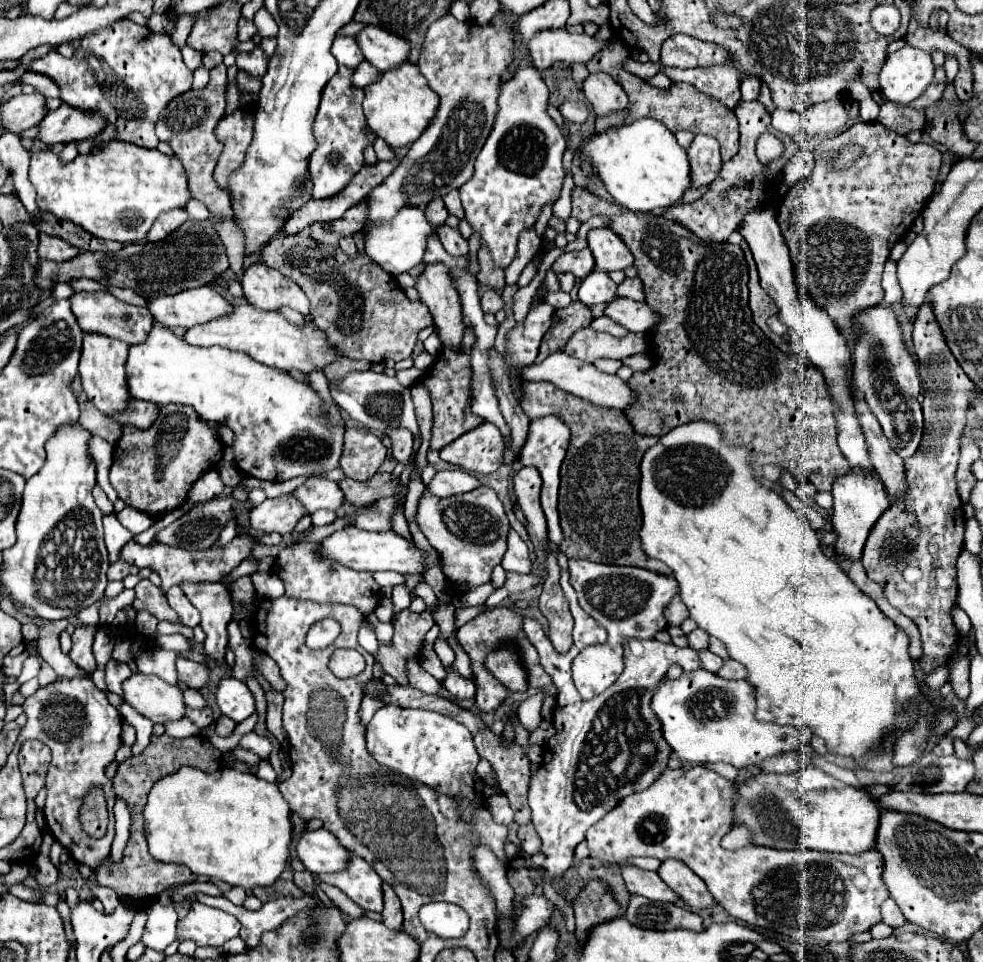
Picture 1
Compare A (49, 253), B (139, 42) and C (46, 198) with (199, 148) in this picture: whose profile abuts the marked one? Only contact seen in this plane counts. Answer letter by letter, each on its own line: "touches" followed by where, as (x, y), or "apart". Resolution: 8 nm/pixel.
A: apart
B: touches (161, 112)
C: touches (185, 175)

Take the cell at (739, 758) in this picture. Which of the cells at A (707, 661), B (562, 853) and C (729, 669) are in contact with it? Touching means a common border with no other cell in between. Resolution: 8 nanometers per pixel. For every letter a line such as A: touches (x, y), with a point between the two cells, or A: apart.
A: touches (708, 670)
B: touches (658, 717)
C: touches (729, 678)

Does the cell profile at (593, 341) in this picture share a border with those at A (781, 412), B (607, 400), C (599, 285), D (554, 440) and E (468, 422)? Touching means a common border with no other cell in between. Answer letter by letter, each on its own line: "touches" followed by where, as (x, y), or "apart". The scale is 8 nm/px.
A: touches (647, 342)
B: touches (576, 357)
C: apart
D: apart
E: apart

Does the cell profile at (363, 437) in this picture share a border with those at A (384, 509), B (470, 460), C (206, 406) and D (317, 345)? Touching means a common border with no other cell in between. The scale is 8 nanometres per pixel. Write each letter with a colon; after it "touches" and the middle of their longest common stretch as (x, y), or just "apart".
A: apart
B: apart
C: touches (342, 446)
D: apart

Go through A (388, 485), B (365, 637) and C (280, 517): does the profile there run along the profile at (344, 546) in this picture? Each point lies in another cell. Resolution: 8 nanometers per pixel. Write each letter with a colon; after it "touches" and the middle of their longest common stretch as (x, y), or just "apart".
A: apart
B: apart
C: apart

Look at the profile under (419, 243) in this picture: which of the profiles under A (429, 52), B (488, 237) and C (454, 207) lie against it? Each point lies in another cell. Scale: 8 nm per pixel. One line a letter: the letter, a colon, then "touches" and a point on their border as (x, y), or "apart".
A: touches (397, 212)
B: apart
C: apart

